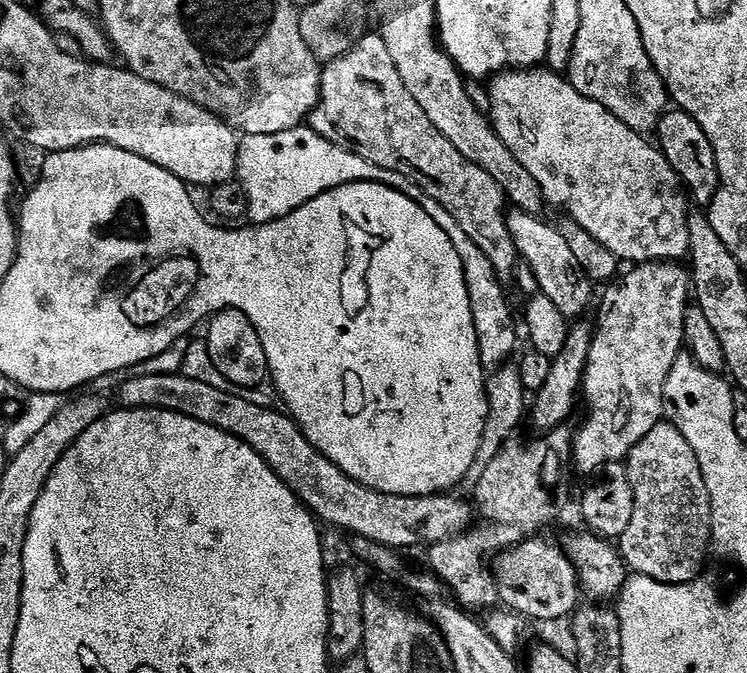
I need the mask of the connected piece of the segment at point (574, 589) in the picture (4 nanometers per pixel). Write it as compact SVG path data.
M529 538L499 553L492 564L501 603L511 612L530 620L550 622L571 617L580 604L576 568L567 552L557 543Z

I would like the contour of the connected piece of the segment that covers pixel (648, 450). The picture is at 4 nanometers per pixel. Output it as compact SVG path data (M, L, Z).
M661 422L654 426L654 430L650 430L650 434L646 434L646 438L642 438L642 442L638 442L638 446L634 446L634 450L628 455L626 467L628 481L634 490L634 518L630 518L630 526L626 526L626 534L622 534L618 541L618 551L624 557L625 565L635 575L654 578L663 584L688 584L692 580L701 579L703 572L700 571L703 570L704 563L708 560L708 547L714 544L714 529L710 510L710 494L706 490L706 478L702 478L702 466L698 466L698 458L694 454L694 450L690 450L690 442L686 442L686 438L682 438L675 423Z

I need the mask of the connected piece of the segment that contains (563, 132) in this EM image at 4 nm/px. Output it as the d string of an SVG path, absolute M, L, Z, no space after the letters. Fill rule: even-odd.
M537 66L527 70L509 70L491 77L488 88L488 100L492 103L492 112L490 111L490 121L495 128L502 142L509 148L510 153L530 172L531 177L538 182L541 188L543 199L553 204L556 208L561 208L566 214L567 219L578 222L586 234L592 234L610 254L616 256L617 261L624 262L629 260L629 265L654 264L657 262L680 262L689 255L688 243L690 237L687 233L687 220L690 213L690 204L682 191L682 185L676 172L671 168L670 162L664 156L662 151L655 143L647 144L645 137L641 133L635 132L626 122L614 118L606 106L586 98L572 84L572 81L565 78L561 73L549 70L544 66Z

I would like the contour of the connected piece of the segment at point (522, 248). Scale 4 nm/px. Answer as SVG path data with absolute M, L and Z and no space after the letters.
M521 210L508 212L508 229L510 238L514 238L514 246L519 259L530 266L538 280L538 286L543 296L550 298L558 310L569 318L580 318L592 304L593 281L578 266L578 261L570 251L566 238L562 238L559 227L550 225L539 215L532 215Z

